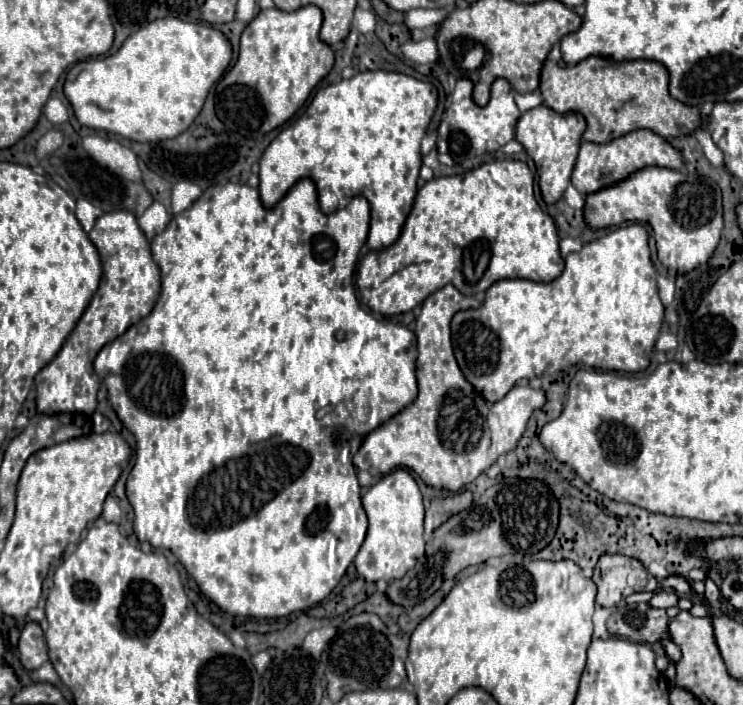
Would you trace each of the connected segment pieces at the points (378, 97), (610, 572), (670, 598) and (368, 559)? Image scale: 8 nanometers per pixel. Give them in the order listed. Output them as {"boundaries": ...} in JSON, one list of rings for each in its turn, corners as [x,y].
{"boundaries":[[[[360,71],[352,79],[342,79],[320,89],[302,117],[288,125],[264,151],[260,159],[260,199],[266,207],[276,205],[284,193],[302,177],[314,181],[318,191],[320,209],[326,215],[338,209],[344,195],[362,195],[372,207],[372,231],[366,245],[370,251],[382,251],[390,247],[402,231],[406,217],[412,209],[418,191],[418,171],[422,167],[420,141],[426,133],[430,117],[434,115],[438,91],[432,83],[418,81],[414,77],[392,71]]],[[[602,555],[592,579],[598,587],[596,601],[602,607],[616,607],[636,591],[656,591],[658,587],[658,581],[640,561],[624,555]]],[[[660,591],[660,593],[654,593],[654,597],[650,599],[650,605],[662,607],[662,609],[668,609],[676,603],[678,603],[678,595],[674,591]]],[[[396,469],[372,485],[362,497],[368,515],[368,533],[354,565],[368,581],[392,581],[406,575],[420,555],[424,555],[424,505],[414,477],[406,469]]]]}

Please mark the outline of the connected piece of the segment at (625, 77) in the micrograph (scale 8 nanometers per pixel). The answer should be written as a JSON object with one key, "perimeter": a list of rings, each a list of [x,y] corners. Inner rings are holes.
{"perimeter":[[[588,57],[578,65],[560,67],[546,61],[542,69],[540,91],[544,105],[558,113],[578,111],[584,115],[588,129],[583,138],[592,143],[608,143],[620,135],[636,129],[650,129],[662,139],[674,139],[692,135],[704,127],[704,119],[698,107],[680,103],[668,93],[670,73],[658,61],[612,61],[604,57]]]}

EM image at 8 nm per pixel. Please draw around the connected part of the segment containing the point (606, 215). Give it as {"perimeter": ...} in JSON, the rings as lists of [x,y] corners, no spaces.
{"perimeter":[[[644,167],[626,179],[586,195],[584,221],[592,229],[606,229],[626,221],[648,223],[654,231],[658,259],[676,273],[690,271],[710,259],[722,235],[722,195],[720,187],[684,169]]]}

